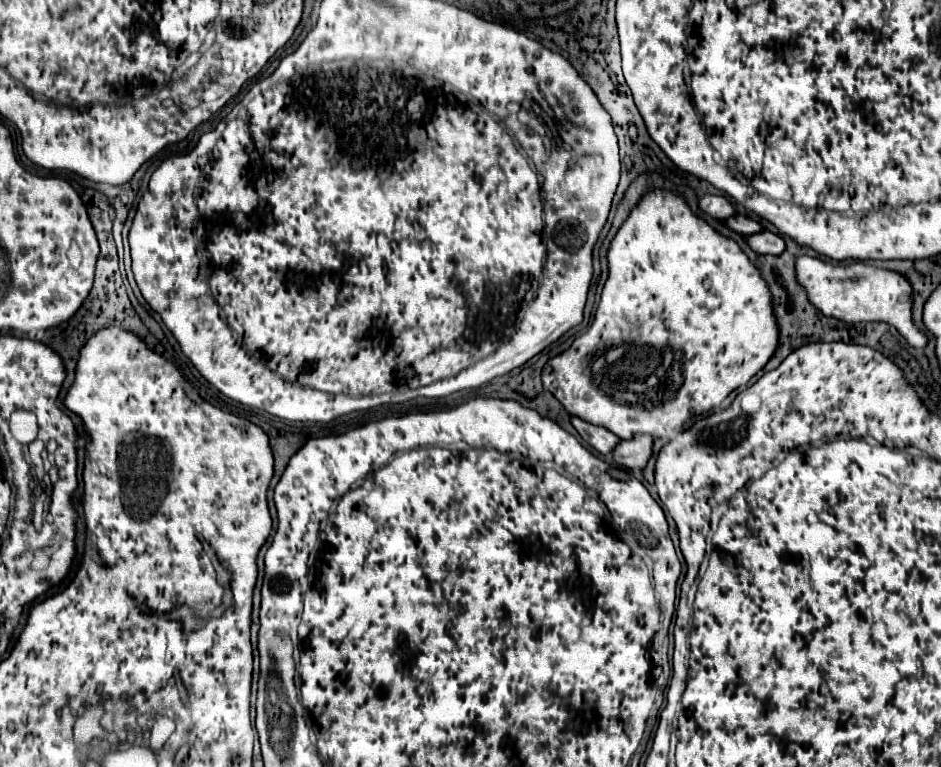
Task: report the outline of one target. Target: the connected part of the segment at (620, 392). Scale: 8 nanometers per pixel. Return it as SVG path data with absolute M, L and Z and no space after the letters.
M652 191L640 199L640 203L632 209L630 217L622 223L620 231L616 233L610 251L608 251L608 261L610 261L610 275L608 281L602 289L602 299L596 309L596 321L584 333L578 337L572 347L556 357L552 357L544 369L542 369L542 383L544 389L548 389L564 407L570 415L578 415L584 421L592 421L614 435L622 439L630 439L634 433L648 433L652 437L668 437L674 429L684 427L684 423L712 407L718 407L734 389L746 385L750 377L754 377L764 363L772 357L778 345L778 329L776 329L776 319L772 313L772 297L768 293L768 287L756 267L748 261L748 257L740 251L740 247L728 239L716 233L708 223L698 219L690 207L684 203L682 197L676 197L668 191Z

